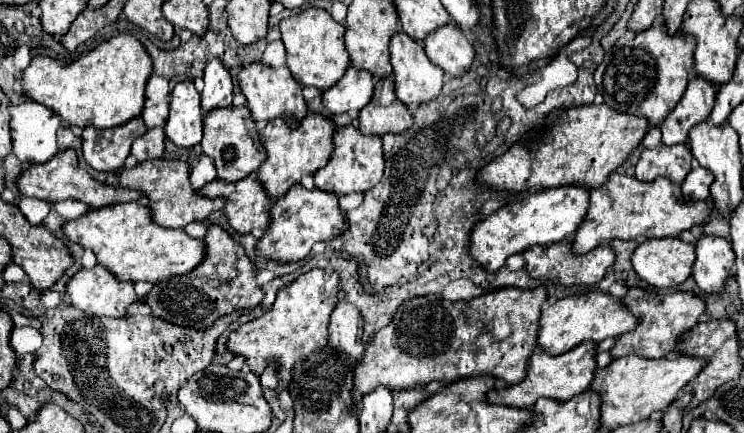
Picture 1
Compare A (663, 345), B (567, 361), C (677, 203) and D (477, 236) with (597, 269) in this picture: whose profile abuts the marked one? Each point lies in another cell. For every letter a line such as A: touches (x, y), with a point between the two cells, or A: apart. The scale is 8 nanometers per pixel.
A: apart
B: apart
C: touches (588, 251)
D: touches (546, 245)

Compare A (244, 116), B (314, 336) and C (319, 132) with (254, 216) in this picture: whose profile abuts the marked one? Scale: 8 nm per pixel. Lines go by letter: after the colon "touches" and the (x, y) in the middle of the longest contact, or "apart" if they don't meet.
A: touches (234, 181)
B: apart
C: touches (261, 186)

